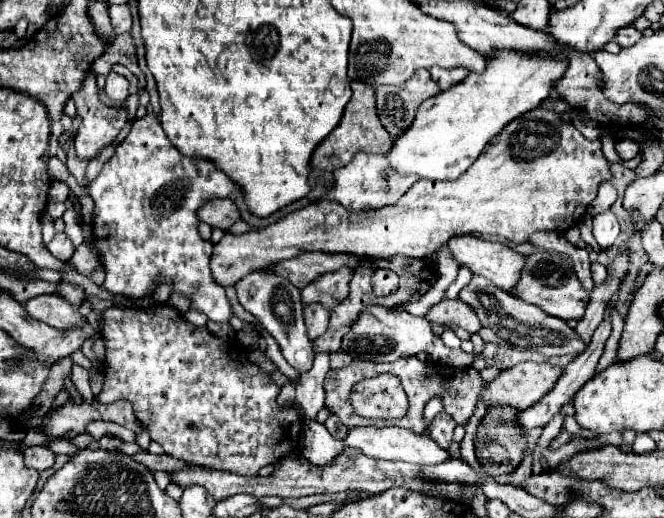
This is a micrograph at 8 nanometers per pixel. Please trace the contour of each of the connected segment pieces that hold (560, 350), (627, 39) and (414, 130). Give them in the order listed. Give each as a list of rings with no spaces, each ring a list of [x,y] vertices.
[[[465,287],[459,291],[459,299],[475,309],[483,327],[493,329],[495,335],[499,335],[501,339],[507,339],[525,349],[533,349],[545,357],[579,355],[589,347],[589,343],[585,343],[577,335],[577,331],[567,325],[565,319],[547,315],[543,309],[523,303],[521,299],[515,299],[513,295],[499,287]]]
[[[623,27],[623,29],[619,29],[617,33],[615,33],[615,41],[621,45],[621,47],[629,47],[629,45],[633,45],[635,41],[639,41],[641,39],[641,33],[637,31],[637,29],[633,29],[633,27]]]
[[[499,51],[495,59],[489,59],[483,75],[469,75],[459,87],[441,91],[419,105],[411,127],[393,139],[391,149],[385,153],[391,171],[433,181],[459,179],[503,125],[549,97],[553,81],[563,75],[565,67],[567,53],[525,57],[513,51]]]

